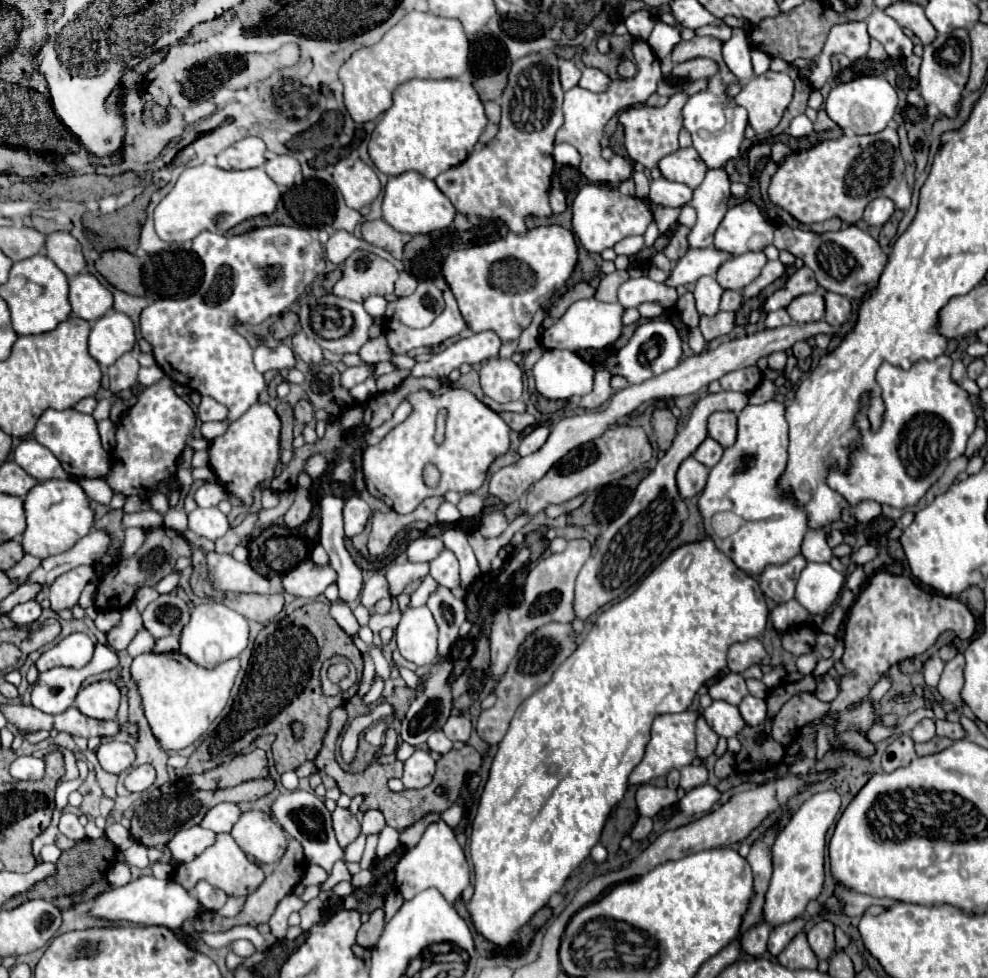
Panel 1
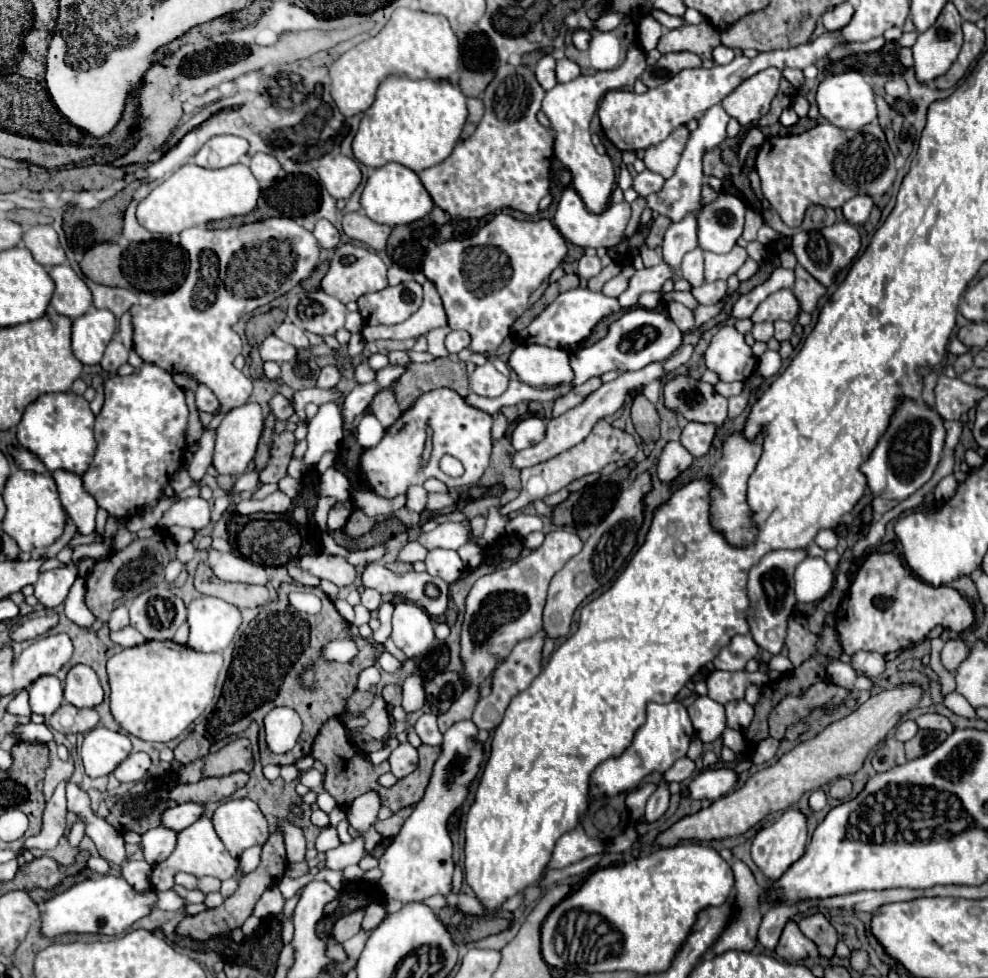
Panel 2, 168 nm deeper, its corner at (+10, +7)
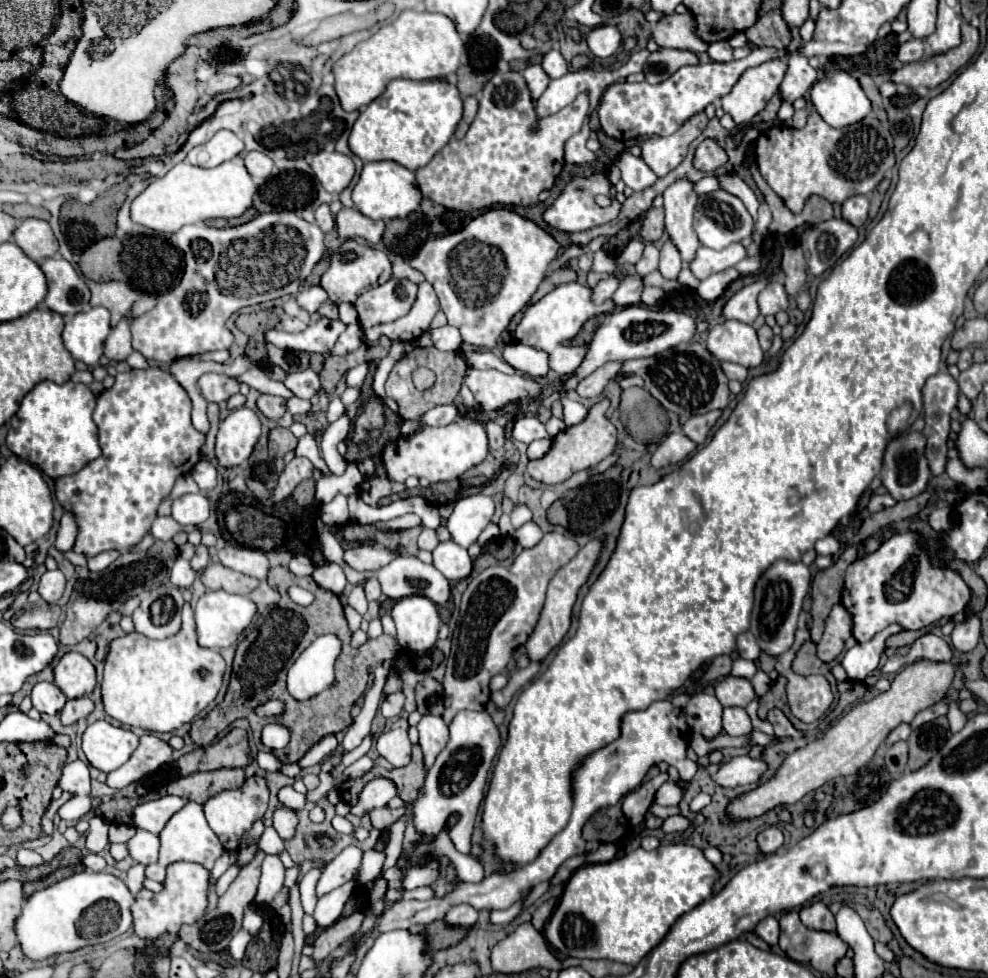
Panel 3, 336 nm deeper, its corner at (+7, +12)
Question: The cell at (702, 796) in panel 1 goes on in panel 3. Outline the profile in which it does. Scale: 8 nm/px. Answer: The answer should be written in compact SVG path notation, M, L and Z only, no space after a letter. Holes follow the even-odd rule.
M738 756L738 758L732 758L730 762L720 764L714 776L720 786L734 788L734 786L746 786L746 784L758 782L766 770L768 770L768 764L764 760Z

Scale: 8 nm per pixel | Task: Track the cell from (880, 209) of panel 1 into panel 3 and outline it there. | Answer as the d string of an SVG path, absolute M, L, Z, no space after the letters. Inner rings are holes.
M852 196L842 204L842 218L848 220L852 226L860 228L868 220L868 198L866 196Z

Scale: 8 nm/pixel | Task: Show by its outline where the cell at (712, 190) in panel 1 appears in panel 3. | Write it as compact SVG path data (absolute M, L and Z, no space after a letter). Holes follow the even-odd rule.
M668 240L664 244L664 248L660 250L660 268L658 270L666 280L676 280L680 274L680 268L682 268L680 254L676 252L676 248L672 248L672 242Z

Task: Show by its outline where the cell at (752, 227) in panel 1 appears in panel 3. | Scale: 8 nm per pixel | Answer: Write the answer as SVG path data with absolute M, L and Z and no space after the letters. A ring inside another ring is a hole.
M714 190L714 192L698 198L696 212L694 212L694 232L696 232L702 246L708 246L712 250L726 248L732 242L740 242L740 240L748 238L752 234L752 228L754 228L752 216L744 208L742 200L732 196L730 192Z

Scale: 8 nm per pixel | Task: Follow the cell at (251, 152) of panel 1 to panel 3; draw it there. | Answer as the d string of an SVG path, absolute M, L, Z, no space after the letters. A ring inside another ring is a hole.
M220 130L214 134L212 140L208 140L202 146L196 146L194 150L188 152L188 162L200 168L214 168L226 160L236 158L244 150L244 142L228 130Z

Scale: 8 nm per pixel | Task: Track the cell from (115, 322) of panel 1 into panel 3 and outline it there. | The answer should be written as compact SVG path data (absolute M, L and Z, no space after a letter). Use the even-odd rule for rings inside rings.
M88 308L86 312L78 312L72 320L66 320L64 326L64 346L72 354L74 360L84 362L86 366L96 366L104 340L110 332L110 316L106 308Z

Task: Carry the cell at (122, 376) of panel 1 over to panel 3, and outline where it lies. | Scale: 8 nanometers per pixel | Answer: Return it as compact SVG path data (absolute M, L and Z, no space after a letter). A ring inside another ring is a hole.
M124 318L108 334L106 346L104 346L104 356L108 360L112 360L112 362L120 362L120 360L126 360L130 352L132 352L132 344L130 344L130 324Z

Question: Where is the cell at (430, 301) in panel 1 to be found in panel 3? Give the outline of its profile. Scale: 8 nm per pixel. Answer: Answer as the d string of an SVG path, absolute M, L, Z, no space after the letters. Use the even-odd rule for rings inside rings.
M390 278L386 284L376 286L364 292L356 302L358 318L362 328L370 328L372 324L380 322L394 322L400 316L408 314L416 300L416 284L410 280Z

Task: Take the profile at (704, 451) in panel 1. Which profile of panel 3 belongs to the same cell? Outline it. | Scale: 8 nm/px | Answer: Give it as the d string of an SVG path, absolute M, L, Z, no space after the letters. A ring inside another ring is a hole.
M712 410L712 412L708 412L708 414L692 416L688 422L684 422L682 432L684 432L690 440L694 440L696 444L704 444L708 432L712 430L712 426L714 426L716 420L720 418L720 414L722 414L722 410Z

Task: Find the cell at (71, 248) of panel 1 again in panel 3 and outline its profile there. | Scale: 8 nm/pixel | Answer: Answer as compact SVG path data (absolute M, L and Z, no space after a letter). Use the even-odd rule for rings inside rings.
M36 218L20 220L16 230L12 232L12 240L36 264L42 264L46 258L56 256L58 252L58 240L54 238L50 224L44 220L36 220Z

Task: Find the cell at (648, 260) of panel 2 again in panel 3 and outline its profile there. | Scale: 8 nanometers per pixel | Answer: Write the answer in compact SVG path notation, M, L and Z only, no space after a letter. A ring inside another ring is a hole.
M646 242L644 254L642 254L642 258L634 264L634 270L636 270L636 274L646 276L646 274L654 272L656 268L658 268L658 248L656 248L654 244Z

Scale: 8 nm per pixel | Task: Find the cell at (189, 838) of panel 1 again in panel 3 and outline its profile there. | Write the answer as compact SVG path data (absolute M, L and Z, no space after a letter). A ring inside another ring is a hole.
M136 832L128 842L128 854L134 858L134 862L138 864L152 864L156 862L156 856L158 856L158 848L160 848L160 842L158 842L158 836L152 834L152 832Z

